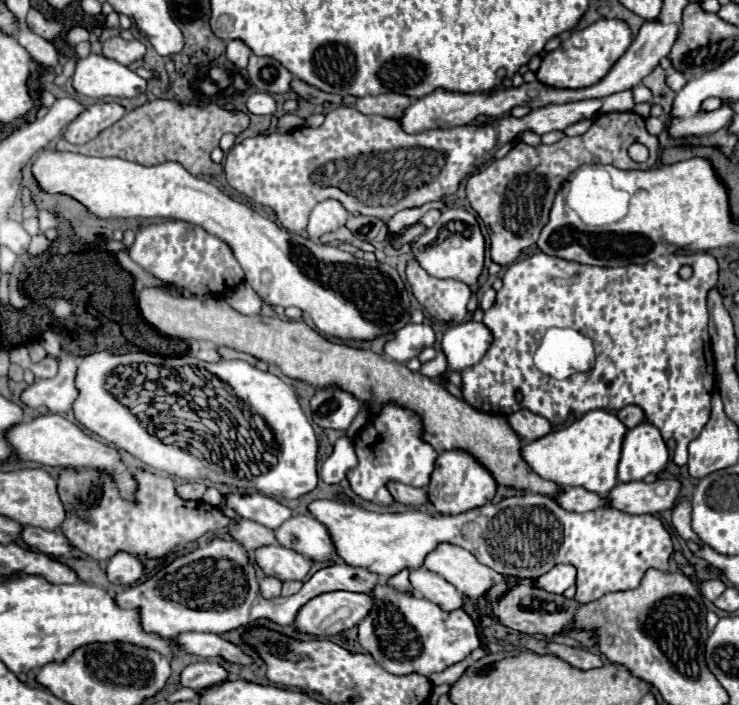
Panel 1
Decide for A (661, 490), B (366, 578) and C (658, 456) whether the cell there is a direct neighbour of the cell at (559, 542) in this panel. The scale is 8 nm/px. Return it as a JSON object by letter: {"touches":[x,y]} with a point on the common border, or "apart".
{"A":{"touches":[632,514]},"B":{"touches":[361,567]},"C":"apart"}

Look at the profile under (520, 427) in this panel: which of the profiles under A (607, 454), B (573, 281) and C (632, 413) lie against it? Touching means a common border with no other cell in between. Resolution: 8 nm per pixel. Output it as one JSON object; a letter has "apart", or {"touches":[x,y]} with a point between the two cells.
{"A":{"touches":[538,437]},"B":{"touches":[533,413]},"C":"apart"}

